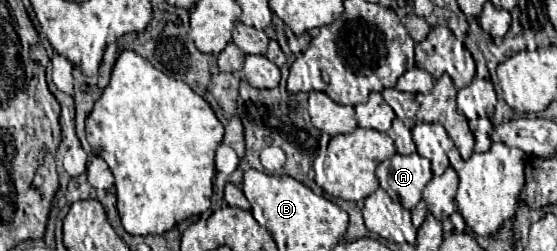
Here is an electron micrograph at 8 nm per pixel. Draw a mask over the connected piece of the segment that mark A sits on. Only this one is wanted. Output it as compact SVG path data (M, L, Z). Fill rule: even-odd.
M416 152L408 156L394 154L378 164L376 176L392 200L398 200L404 208L412 210L420 202L422 190L432 178L432 170L430 160Z

